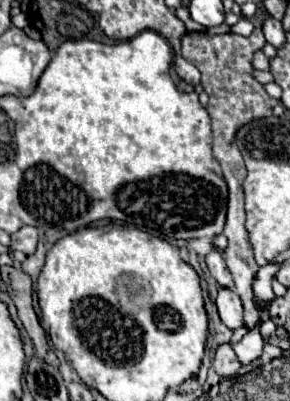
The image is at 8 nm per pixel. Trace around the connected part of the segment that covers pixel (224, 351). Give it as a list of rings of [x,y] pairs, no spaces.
[[[220,344],[218,350],[216,350],[212,368],[214,368],[220,376],[230,378],[230,376],[236,376],[236,374],[238,374],[240,366],[242,366],[242,364],[240,364],[236,352],[232,350],[232,346],[230,346],[230,344]]]

